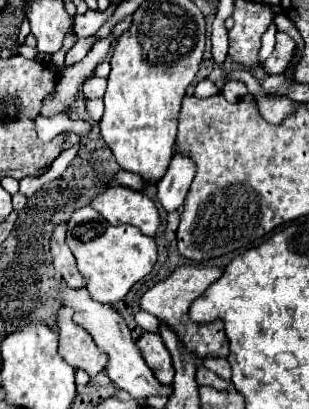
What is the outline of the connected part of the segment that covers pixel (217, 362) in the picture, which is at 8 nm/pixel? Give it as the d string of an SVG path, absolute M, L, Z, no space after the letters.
M212 357L212 359L206 359L204 361L204 367L206 369L210 369L210 371L214 371L216 375L220 375L222 379L230 379L230 375L232 375L232 371L230 371L230 363L228 363L228 359L224 359L224 357Z

